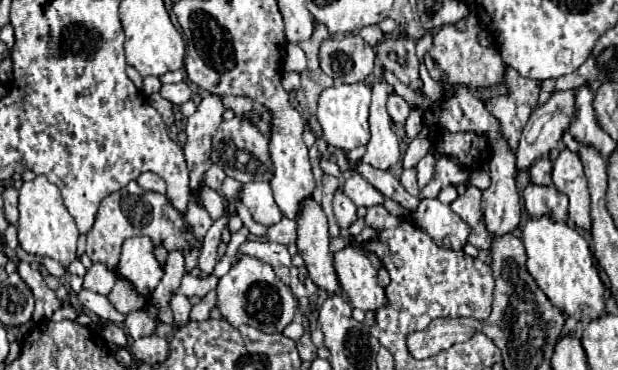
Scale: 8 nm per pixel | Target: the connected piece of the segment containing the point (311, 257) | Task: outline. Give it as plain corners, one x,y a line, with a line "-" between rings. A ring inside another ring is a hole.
315,200
305,202
305,210
301,210
301,218
297,220
297,250
305,260
307,272
315,286
329,296
341,294
333,268
333,256
329,252
327,218

